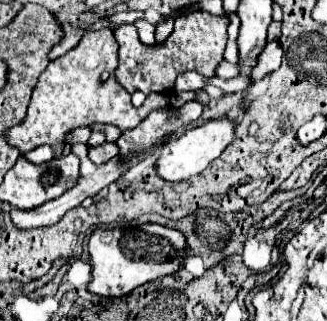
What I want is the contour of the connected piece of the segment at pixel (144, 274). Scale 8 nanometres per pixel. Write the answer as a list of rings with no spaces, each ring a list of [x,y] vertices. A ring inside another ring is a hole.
[[[144,223],[126,229],[96,227],[90,233],[90,241],[88,241],[90,263],[92,263],[92,281],[88,283],[88,291],[102,297],[128,295],[132,289],[148,281],[174,273],[182,265],[184,247],[186,247],[186,239],[180,231],[158,223]]]

